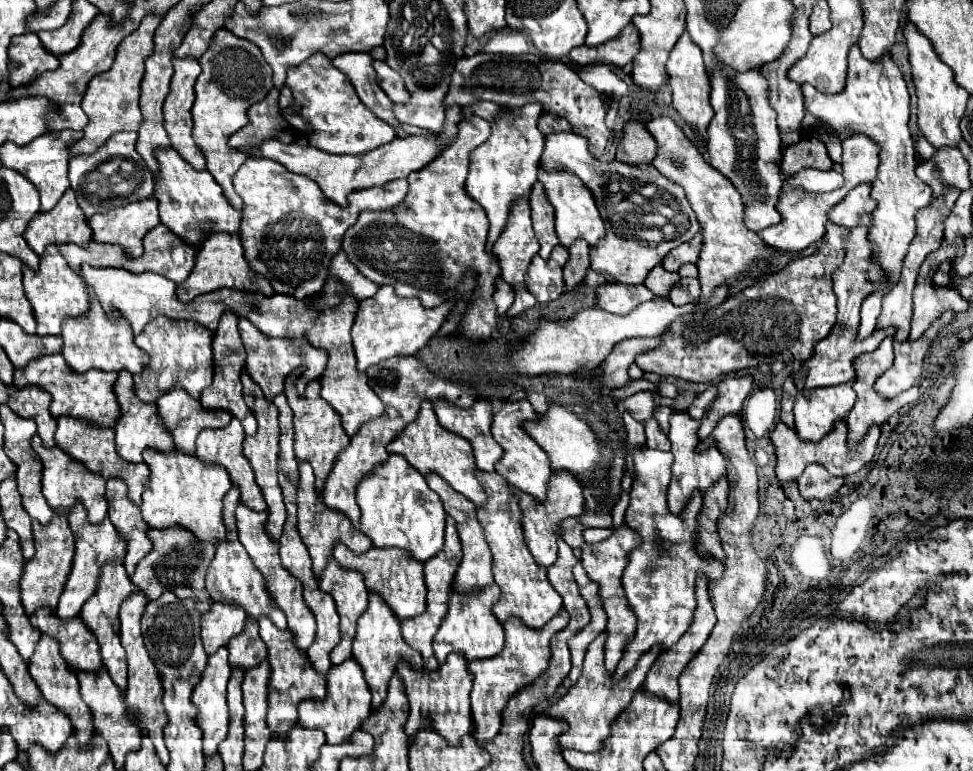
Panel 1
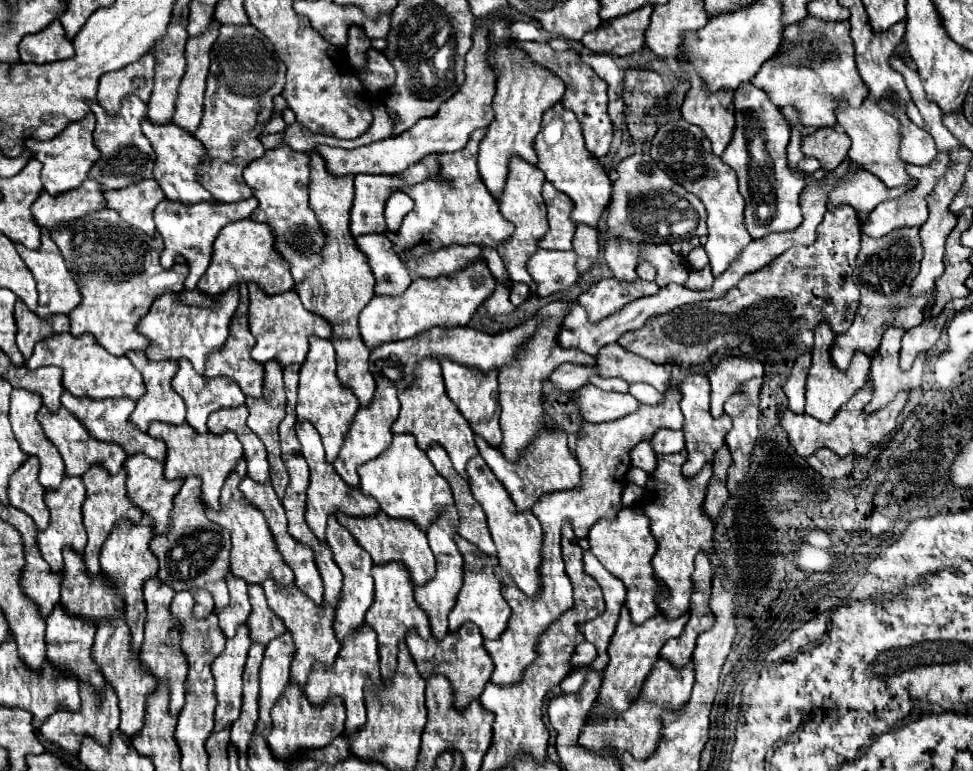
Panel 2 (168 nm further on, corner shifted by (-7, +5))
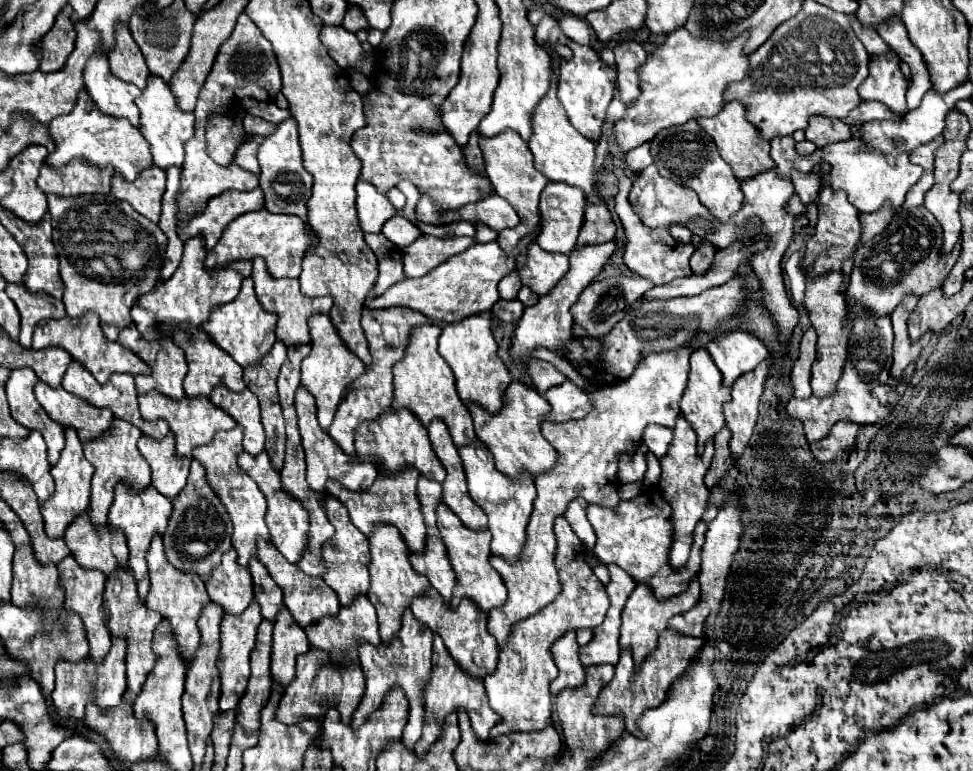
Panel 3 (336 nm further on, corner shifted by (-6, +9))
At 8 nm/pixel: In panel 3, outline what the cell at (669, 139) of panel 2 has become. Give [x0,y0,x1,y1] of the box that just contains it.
[650,120,744,220]

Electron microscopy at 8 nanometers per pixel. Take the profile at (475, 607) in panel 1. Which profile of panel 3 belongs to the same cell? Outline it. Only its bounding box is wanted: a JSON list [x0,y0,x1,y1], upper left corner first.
[436,502,508,612]

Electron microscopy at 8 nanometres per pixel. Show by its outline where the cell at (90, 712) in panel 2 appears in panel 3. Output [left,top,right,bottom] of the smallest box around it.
[52,638,124,718]

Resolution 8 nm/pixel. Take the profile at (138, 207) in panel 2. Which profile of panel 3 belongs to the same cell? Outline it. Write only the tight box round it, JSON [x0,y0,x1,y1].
[112,168,166,222]

